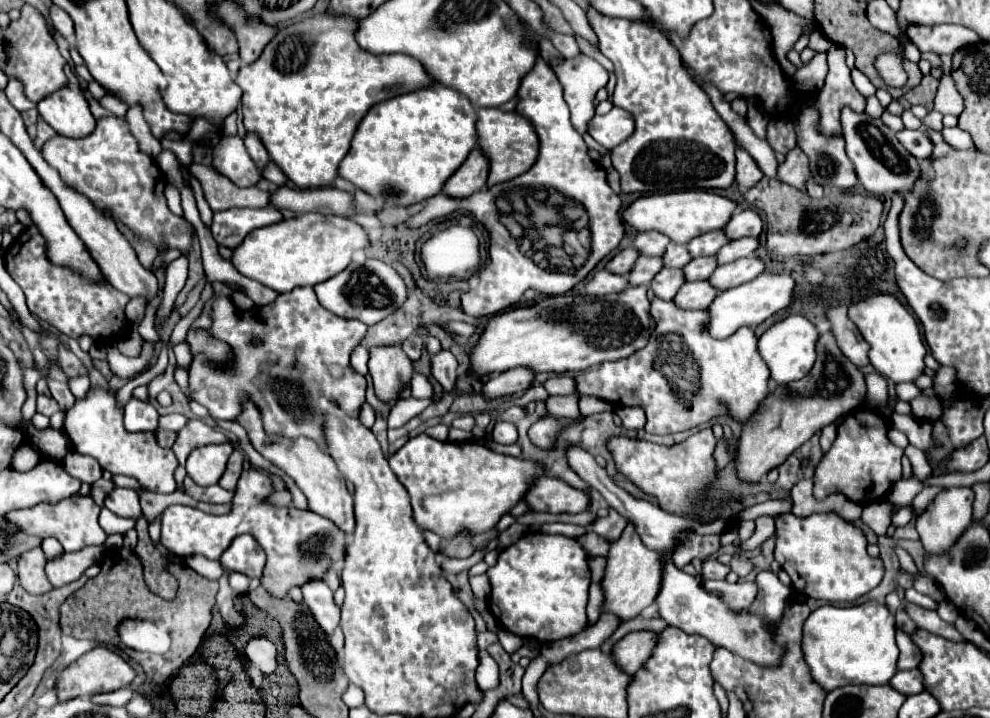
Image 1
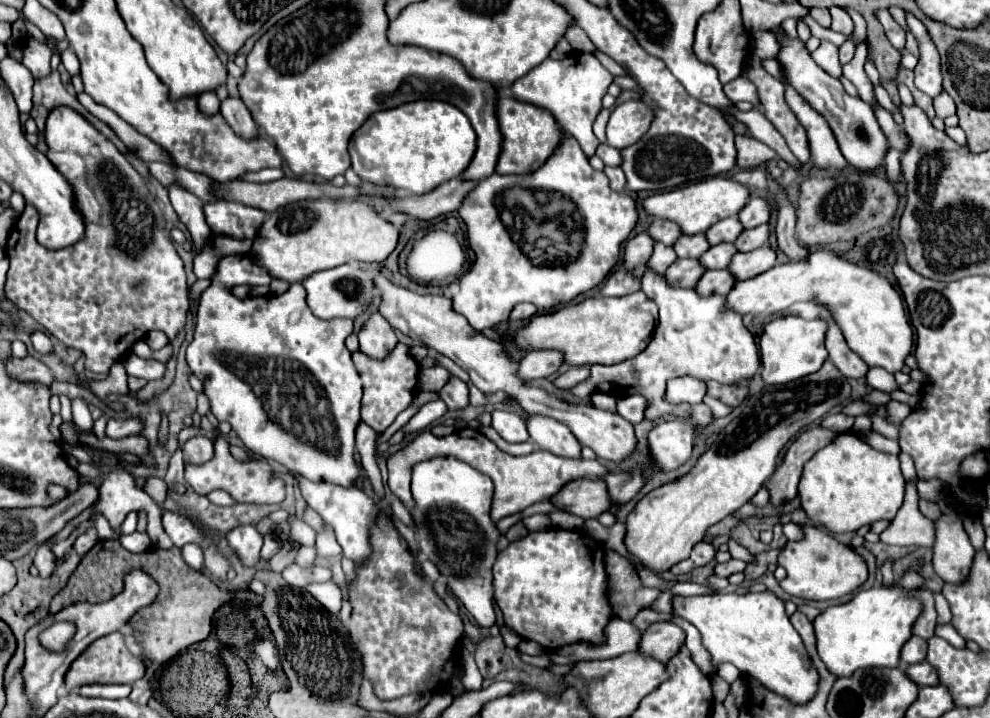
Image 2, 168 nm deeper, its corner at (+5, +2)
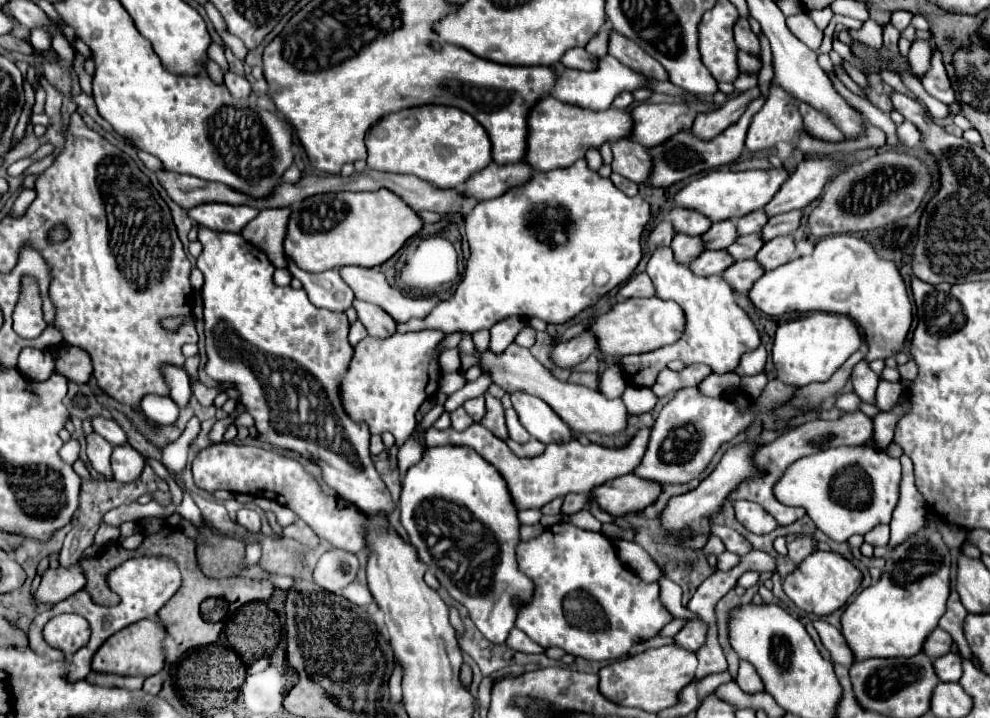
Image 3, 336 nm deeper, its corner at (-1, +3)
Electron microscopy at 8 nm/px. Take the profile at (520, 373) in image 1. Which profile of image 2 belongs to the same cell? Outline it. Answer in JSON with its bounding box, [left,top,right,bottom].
[519,350,563,382]

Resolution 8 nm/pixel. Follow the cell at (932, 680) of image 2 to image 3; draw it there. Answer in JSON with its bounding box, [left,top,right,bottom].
[933,653,963,681]

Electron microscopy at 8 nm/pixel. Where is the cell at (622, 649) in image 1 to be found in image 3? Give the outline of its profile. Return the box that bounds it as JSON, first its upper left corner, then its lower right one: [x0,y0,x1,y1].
[673,621,707,653]

